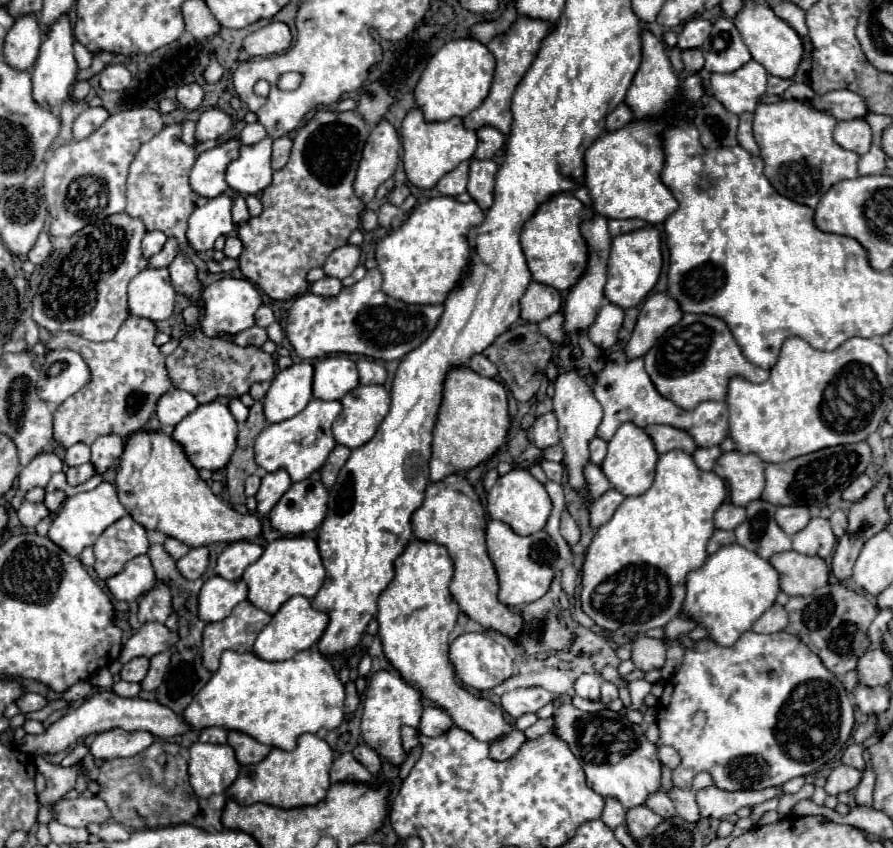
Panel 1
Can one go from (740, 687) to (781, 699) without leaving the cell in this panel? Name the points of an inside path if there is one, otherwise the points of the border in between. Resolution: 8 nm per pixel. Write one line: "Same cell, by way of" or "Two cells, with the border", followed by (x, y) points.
Same cell, by way of (756, 709)

